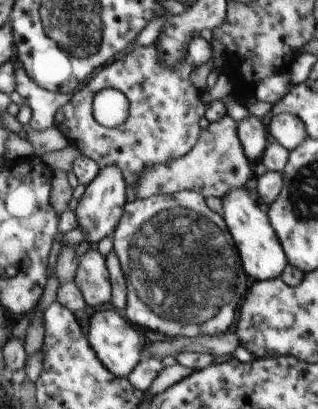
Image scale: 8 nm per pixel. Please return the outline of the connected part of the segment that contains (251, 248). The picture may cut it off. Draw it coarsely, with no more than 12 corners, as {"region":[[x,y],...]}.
{"region":[[246,189],[222,197],[222,219],[256,281],[288,267],[270,217]]}

